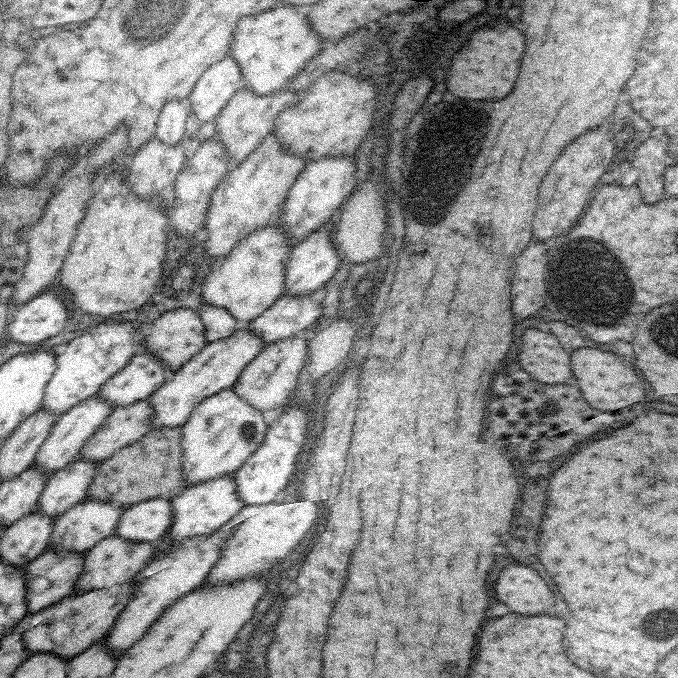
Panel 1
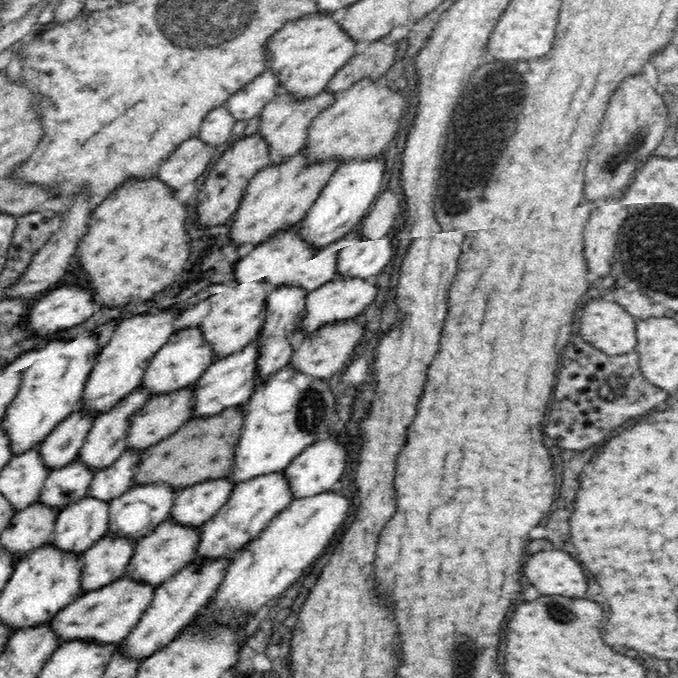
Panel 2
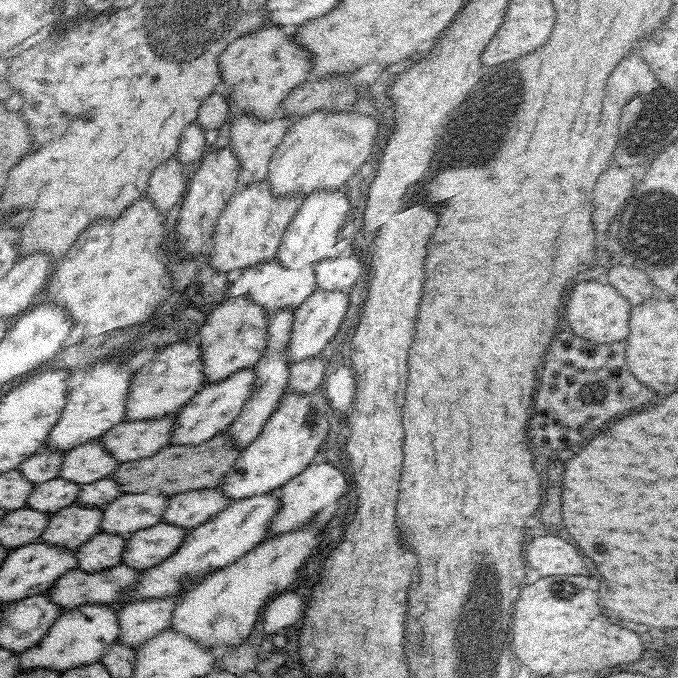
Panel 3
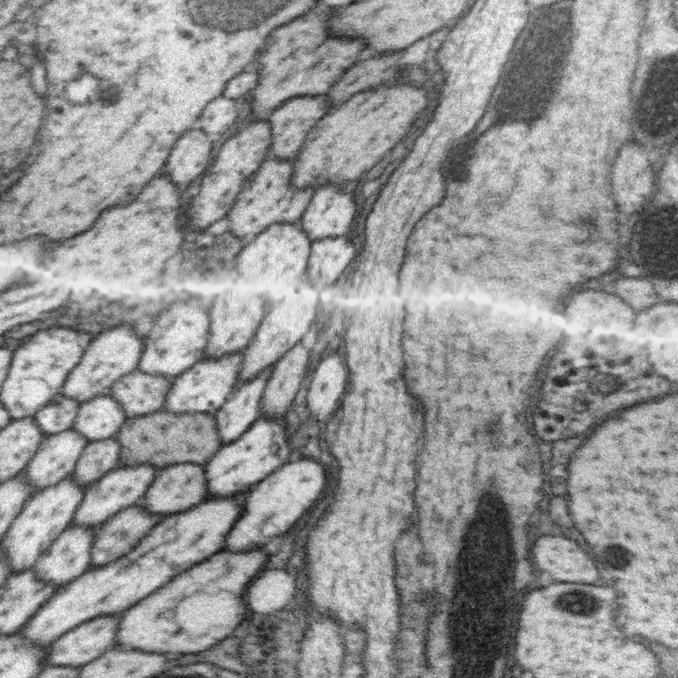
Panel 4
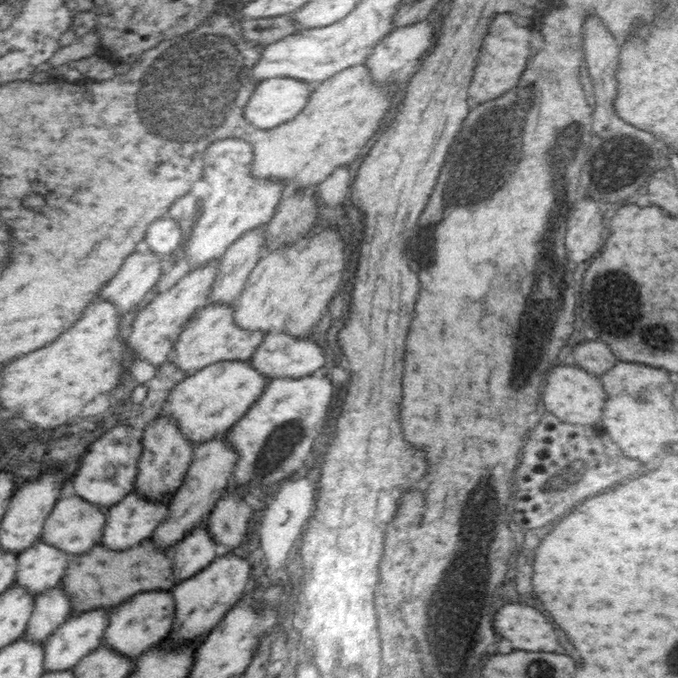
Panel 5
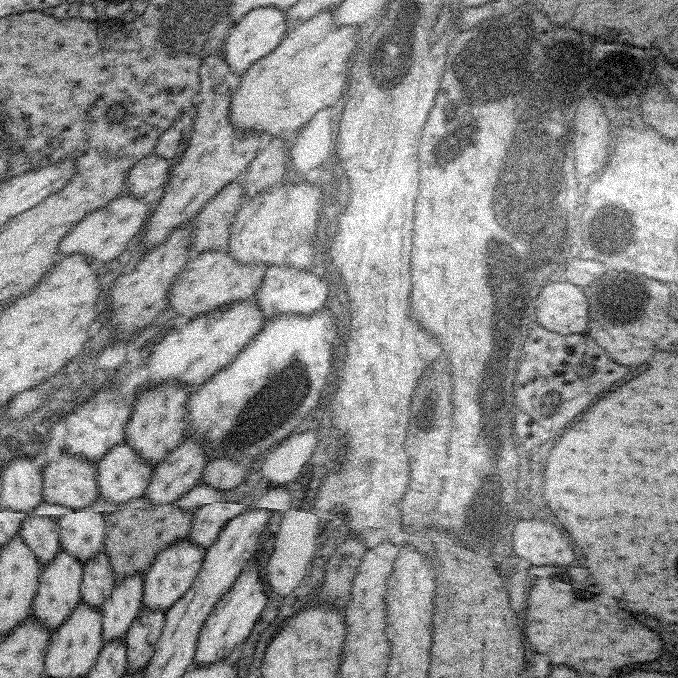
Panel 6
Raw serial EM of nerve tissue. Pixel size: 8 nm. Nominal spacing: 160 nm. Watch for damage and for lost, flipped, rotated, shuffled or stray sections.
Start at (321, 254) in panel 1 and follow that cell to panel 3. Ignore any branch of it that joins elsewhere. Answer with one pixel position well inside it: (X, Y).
(341, 273)

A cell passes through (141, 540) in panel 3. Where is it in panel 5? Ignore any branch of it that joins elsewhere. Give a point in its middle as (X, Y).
(104, 669)

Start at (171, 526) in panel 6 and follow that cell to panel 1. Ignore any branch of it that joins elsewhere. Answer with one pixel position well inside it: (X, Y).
(151, 469)

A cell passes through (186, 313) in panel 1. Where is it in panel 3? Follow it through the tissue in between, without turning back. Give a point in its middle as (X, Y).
(234, 339)

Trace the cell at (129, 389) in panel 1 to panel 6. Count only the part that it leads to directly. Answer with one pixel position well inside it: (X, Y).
(99, 424)

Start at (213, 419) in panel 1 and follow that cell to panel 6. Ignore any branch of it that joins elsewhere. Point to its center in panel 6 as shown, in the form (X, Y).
(175, 652)

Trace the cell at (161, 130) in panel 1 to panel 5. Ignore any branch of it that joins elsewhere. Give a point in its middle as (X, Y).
(165, 236)

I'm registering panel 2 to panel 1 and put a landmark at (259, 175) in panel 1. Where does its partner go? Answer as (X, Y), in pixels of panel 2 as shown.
(313, 150)

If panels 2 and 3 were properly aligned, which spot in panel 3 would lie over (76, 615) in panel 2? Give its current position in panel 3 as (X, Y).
(93, 576)

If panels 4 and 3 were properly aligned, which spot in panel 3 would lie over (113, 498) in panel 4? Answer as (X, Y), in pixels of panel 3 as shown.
(115, 529)

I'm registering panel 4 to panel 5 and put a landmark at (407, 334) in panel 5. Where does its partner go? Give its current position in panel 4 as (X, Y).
(412, 223)

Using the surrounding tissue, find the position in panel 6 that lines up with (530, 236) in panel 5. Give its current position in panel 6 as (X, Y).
(536, 158)

